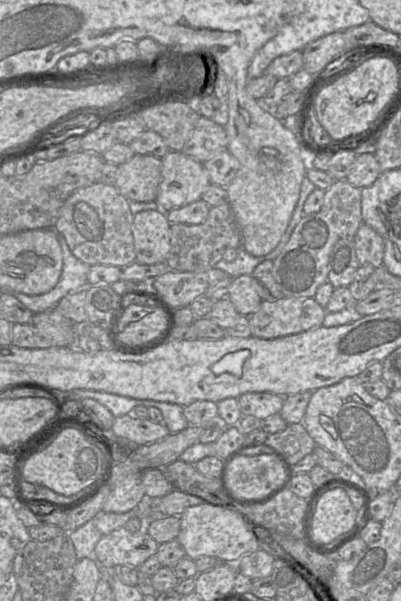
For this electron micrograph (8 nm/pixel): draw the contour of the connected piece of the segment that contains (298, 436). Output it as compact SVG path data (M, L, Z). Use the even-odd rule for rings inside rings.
M303 423L290 424L282 432L269 434L264 445L275 449L273 451L289 465L294 465L311 454L317 446Z

